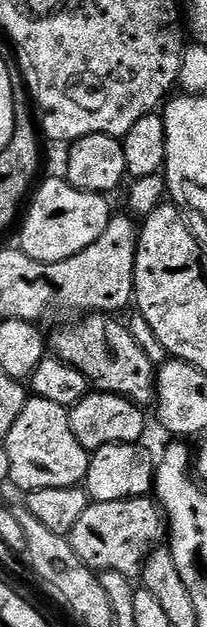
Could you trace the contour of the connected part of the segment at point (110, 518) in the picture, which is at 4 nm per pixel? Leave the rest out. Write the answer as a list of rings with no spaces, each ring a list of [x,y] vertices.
[[[138,496],[121,502],[88,503],[85,514],[81,514],[77,526],[73,526],[70,542],[73,554],[85,562],[85,566],[96,572],[120,572],[132,578],[142,577],[143,566],[148,556],[168,535],[165,513],[154,499]]]

